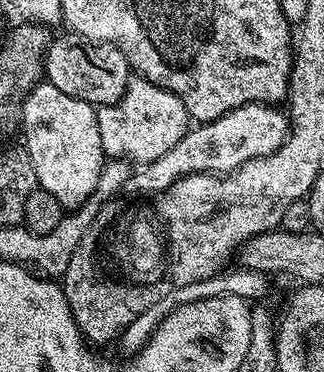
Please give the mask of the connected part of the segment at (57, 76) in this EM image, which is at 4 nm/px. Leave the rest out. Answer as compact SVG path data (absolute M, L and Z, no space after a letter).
M63 32L50 43L46 53L45 81L50 82L67 96L76 96L95 108L116 104L124 96L126 85L130 82L132 71L128 60L115 46L106 42L93 42L81 38L79 34Z

